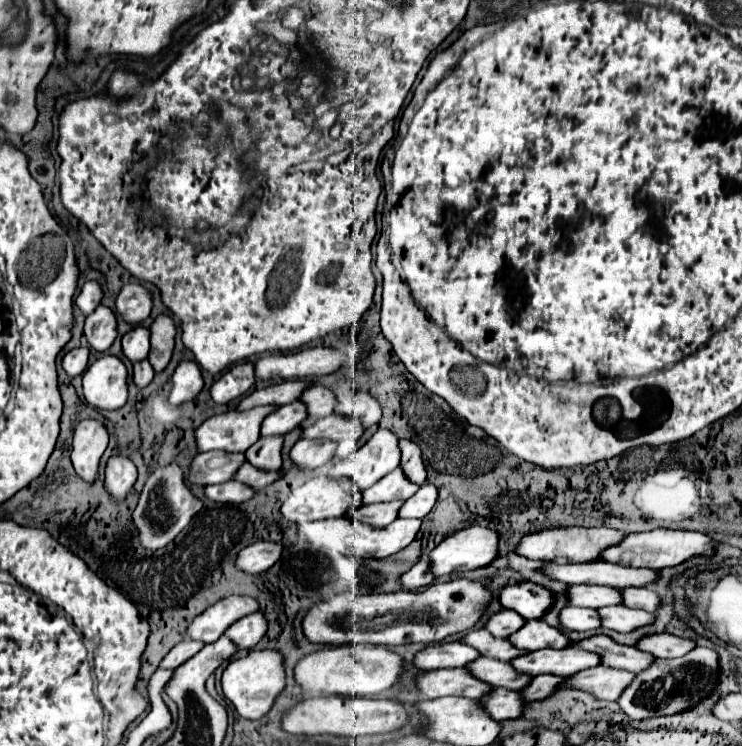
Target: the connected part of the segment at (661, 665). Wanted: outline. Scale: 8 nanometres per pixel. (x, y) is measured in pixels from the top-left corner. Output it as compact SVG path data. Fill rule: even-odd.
M696 647L688 655L678 659L656 659L652 667L636 675L632 685L620 695L618 705L634 721L682 713L690 707L696 707L696 703L700 703L714 691L718 683L718 671L720 671L718 653L708 647Z

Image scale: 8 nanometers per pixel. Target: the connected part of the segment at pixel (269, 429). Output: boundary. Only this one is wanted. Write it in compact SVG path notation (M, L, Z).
M292 401L270 413L262 423L262 435L286 435L296 429L306 419L306 409L302 401Z

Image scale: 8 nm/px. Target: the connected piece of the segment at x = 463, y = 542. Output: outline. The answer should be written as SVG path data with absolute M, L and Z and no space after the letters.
M472 525L448 535L432 553L436 577L488 567L498 555L498 531Z

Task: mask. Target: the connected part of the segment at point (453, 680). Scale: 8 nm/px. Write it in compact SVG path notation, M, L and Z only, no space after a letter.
M438 669L426 671L418 677L418 691L422 699L436 699L446 695L484 699L492 689L492 685L476 679L468 669Z

